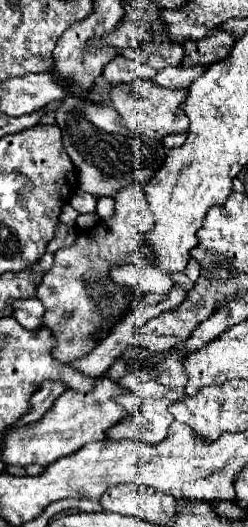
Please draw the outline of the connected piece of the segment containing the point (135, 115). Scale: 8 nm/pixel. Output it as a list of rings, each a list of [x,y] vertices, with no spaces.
[[[134,81],[134,83],[118,83],[110,89],[110,101],[116,113],[120,115],[120,125],[126,127],[128,131],[140,133],[150,139],[162,139],[166,135],[174,133],[186,133],[188,121],[186,115],[182,113],[180,105],[186,99],[188,91],[172,91],[172,89],[162,89],[152,85],[150,81]]]

